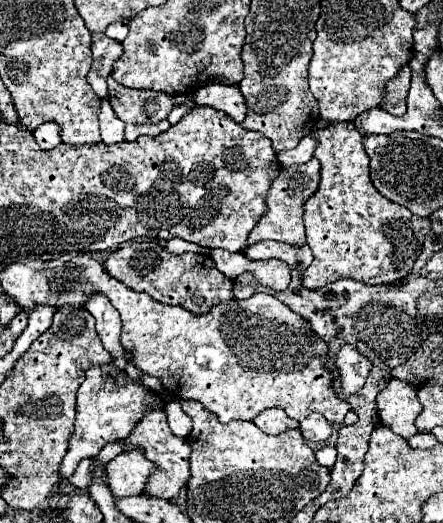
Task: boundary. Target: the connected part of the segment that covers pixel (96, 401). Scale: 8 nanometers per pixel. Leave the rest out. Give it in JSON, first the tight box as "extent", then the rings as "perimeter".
{"extent":[61,365,165,479],"perimeter":[[[113,365],[91,367],[87,371],[87,379],[81,383],[77,391],[75,431],[69,439],[69,449],[61,463],[61,475],[69,479],[81,459],[95,457],[105,443],[125,439],[133,431],[137,419],[141,419],[145,407],[153,407],[153,405],[165,405],[163,397],[145,389],[141,383],[129,381],[125,377],[125,371],[117,371],[117,367]]]}

